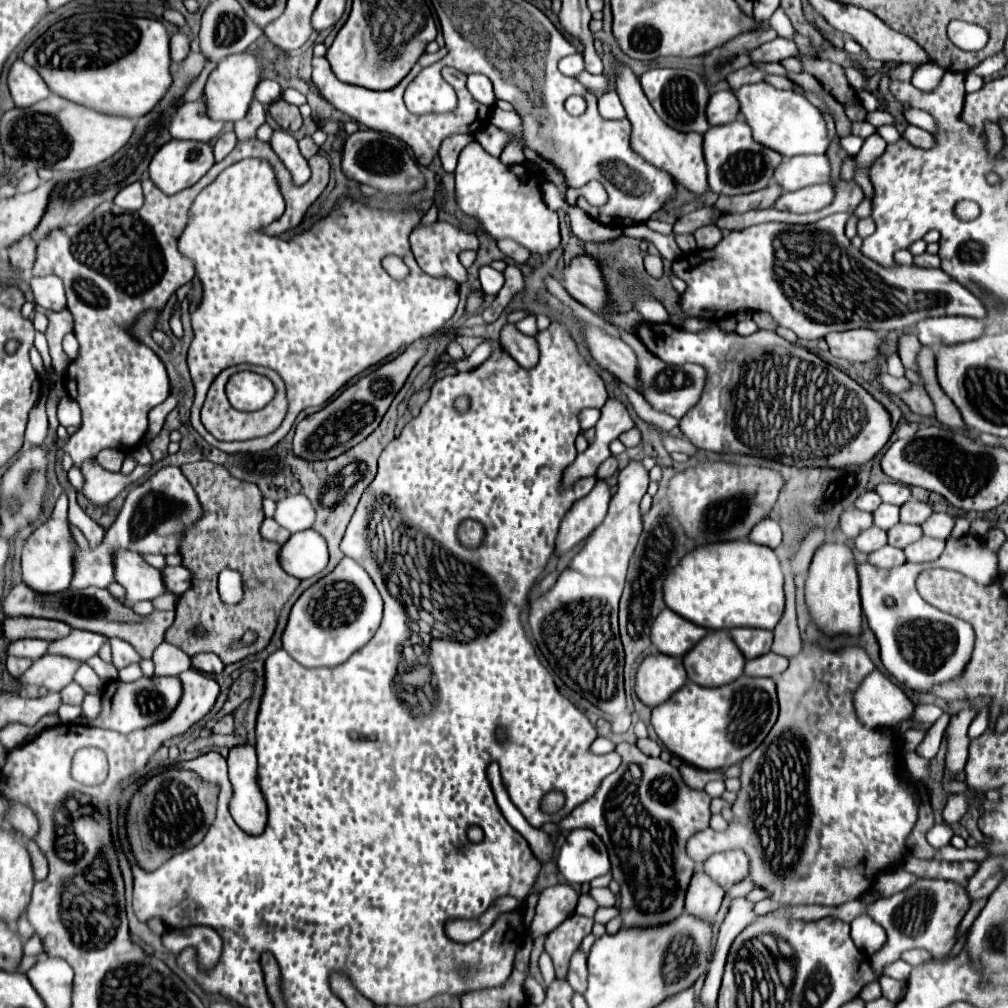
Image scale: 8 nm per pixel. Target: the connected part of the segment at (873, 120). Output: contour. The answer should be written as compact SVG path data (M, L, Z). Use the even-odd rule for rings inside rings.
M881 109L868 112L866 120L872 124L872 126L882 126L886 124L896 124L896 118L894 118L890 112L886 112Z

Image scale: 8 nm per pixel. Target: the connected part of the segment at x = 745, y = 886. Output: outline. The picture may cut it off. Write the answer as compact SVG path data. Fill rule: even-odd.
M746 878L746 880L738 882L738 884L734 884L734 886L728 890L728 894L730 894L730 898L738 898L738 896L746 896L750 890L754 890L754 884L750 882L750 878Z

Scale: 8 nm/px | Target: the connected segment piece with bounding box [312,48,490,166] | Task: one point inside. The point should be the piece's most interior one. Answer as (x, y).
(382, 111)

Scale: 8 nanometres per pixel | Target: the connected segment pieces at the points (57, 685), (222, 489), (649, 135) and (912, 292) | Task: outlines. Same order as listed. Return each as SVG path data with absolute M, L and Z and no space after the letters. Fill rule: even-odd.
M42 656L40 660L34 660L32 668L24 672L20 678L22 686L42 686L50 692L60 692L66 684L72 682L74 672L78 670L80 662L68 660L64 656Z
M208 460L184 464L180 470L196 490L196 496L202 504L202 518L194 522L192 528L186 530L180 538L182 566L192 572L192 588L188 588L188 592L178 598L176 620L168 628L166 642L178 646L188 656L198 652L214 652L224 664L232 664L268 646L276 630L280 610L300 580L288 576L282 570L278 562L280 544L268 542L260 536L260 522L264 520L264 512L262 494L256 484L236 480L228 474L226 468ZM222 568L232 568L242 576L244 596L236 606L224 604L216 590L218 574ZM196 624L202 624L208 630L204 638L192 636L192 628ZM246 630L254 630L258 640L252 646L232 650L230 644L240 640Z
M616 60L616 68L614 68L616 80L616 92L620 96L620 102L626 110L626 118L632 124L632 134L630 134L630 146L634 152L638 152L644 160L648 160L650 164L654 164L660 170L666 170L678 184L682 184L686 190L694 192L694 194L706 194L708 182L706 182L706 162L704 162L704 154L702 154L702 134L696 132L676 132L674 128L668 128L658 114L654 112L654 108L650 106L646 94L642 92L640 80L634 76L634 72L624 64Z
M832 214L816 224L756 224L738 232L730 232L710 250L694 250L682 254L672 262L672 274L684 278L688 288L680 296L680 308L684 316L700 316L706 320L722 320L738 310L768 312L778 326L790 328L802 340L820 340L828 332L870 328L876 332L908 330L928 316L972 316L986 318L986 310L972 292L960 286L942 270L920 268L916 264L884 268L874 260L862 256L858 248L844 234L844 226L850 214Z

